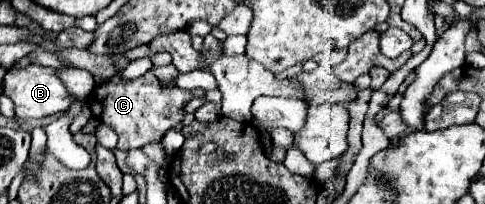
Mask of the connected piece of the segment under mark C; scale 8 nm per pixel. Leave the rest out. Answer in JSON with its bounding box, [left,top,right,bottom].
[87,54,205,152]

